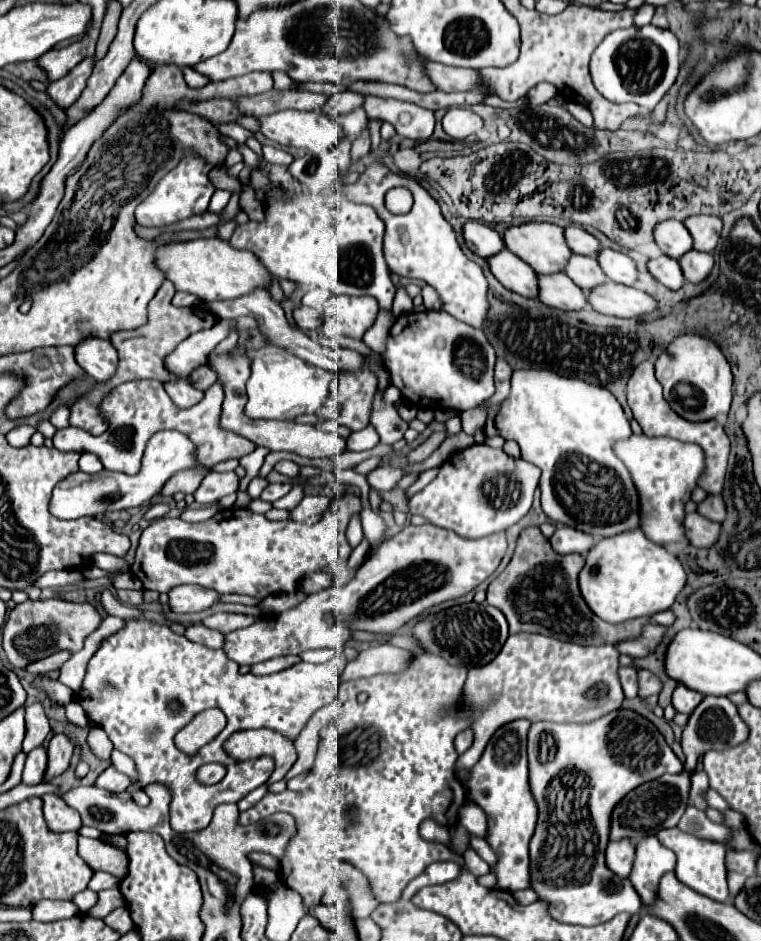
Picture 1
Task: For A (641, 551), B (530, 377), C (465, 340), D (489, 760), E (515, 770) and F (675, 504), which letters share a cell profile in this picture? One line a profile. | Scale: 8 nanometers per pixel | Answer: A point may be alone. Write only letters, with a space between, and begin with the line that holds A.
A
B
C
D E
F

